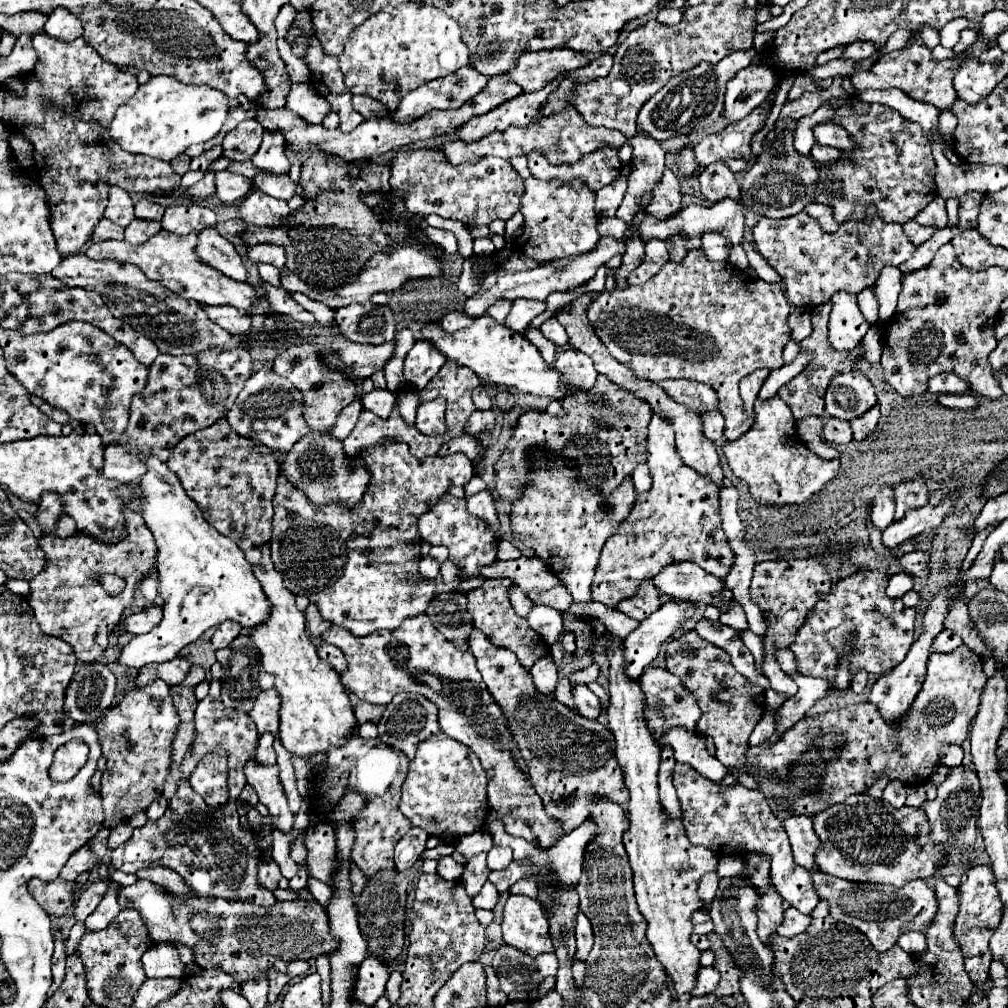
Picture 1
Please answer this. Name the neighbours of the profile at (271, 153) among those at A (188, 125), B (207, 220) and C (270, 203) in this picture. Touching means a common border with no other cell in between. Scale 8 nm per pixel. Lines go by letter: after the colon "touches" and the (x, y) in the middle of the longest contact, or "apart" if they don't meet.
A: apart
B: apart
C: apart

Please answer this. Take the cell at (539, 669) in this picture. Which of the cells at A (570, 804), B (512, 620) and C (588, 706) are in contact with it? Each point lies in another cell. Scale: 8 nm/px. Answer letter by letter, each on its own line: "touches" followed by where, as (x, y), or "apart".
A: touches (535, 688)
B: touches (537, 660)
C: apart

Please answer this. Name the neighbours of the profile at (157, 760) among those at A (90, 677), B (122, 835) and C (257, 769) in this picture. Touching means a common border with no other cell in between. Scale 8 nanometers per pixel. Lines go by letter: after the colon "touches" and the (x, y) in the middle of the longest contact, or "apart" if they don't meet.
A: touches (104, 715)
B: touches (119, 824)
C: apart

